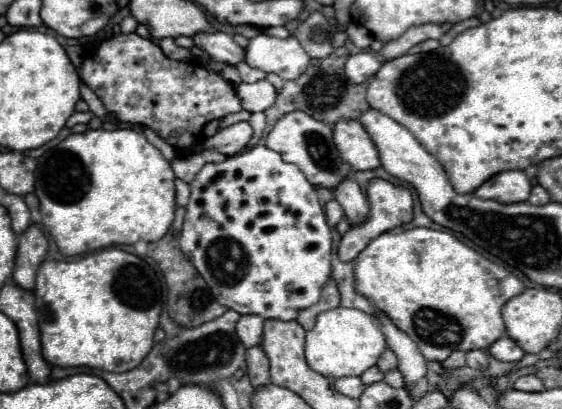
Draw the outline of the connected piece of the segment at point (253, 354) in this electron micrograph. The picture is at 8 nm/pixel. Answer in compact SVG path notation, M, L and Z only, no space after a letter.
M248 347L246 349L246 363L248 363L248 375L250 383L254 387L262 387L270 383L270 373L268 373L268 357L264 355L262 347Z

